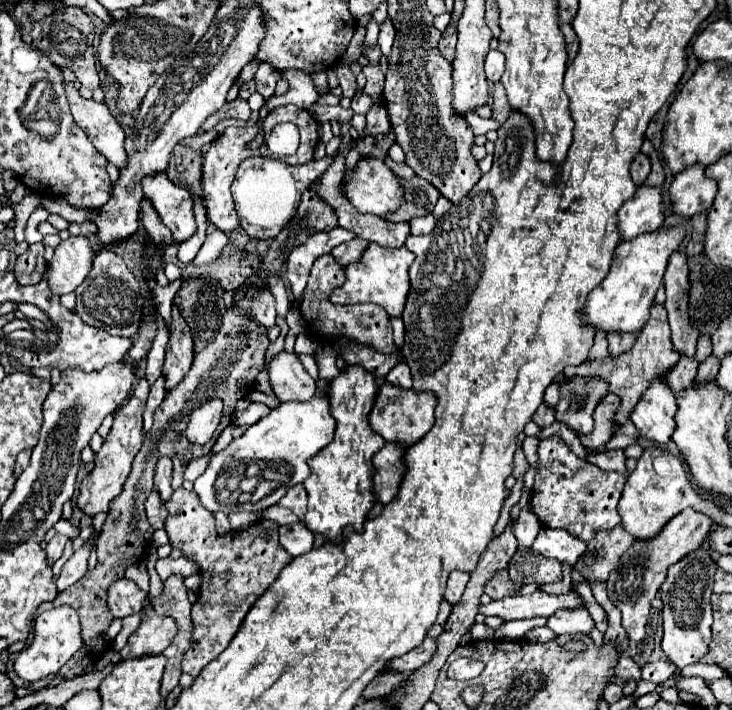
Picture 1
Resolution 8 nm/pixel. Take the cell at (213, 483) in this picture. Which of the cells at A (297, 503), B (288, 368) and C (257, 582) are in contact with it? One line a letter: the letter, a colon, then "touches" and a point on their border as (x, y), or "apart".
A: touches (287, 490)
B: touches (298, 400)
C: touches (201, 502)

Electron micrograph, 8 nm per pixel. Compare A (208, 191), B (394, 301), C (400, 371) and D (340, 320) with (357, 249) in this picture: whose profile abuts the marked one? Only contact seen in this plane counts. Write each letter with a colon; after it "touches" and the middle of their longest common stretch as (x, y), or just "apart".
A: apart
B: touches (362, 256)
C: apart
D: touches (337, 261)

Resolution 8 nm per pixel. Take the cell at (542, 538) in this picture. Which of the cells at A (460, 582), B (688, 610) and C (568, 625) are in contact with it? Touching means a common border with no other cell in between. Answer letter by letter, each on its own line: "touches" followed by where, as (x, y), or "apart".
A: apart
B: apart
C: apart

